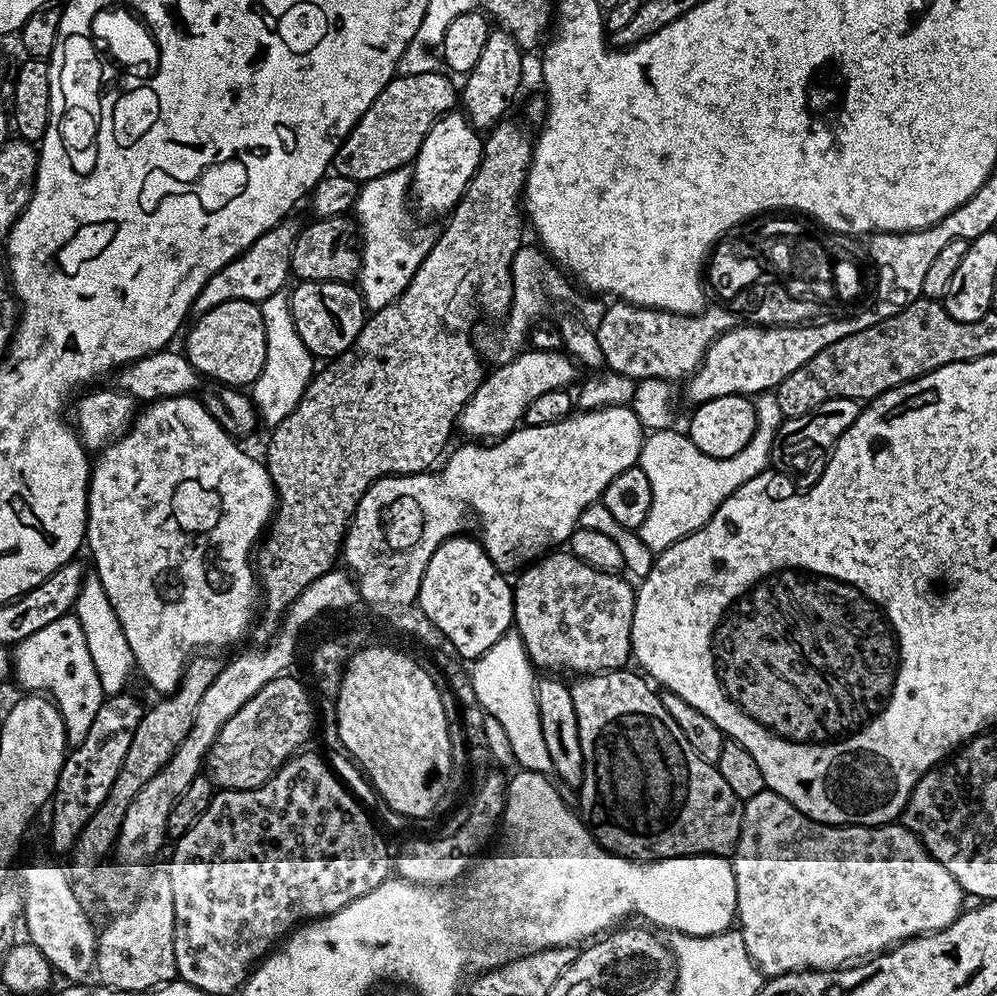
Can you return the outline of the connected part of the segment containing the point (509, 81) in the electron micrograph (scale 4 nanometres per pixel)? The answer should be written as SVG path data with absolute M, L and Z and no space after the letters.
M489 31L482 55L463 77L464 88L462 84L462 111L476 129L490 129L509 115L508 107L515 102L524 80L524 56L509 32Z

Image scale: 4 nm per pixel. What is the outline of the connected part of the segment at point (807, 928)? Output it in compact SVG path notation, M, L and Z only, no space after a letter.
M767 790L754 794L754 798L743 801L740 814L740 836L736 839L736 847L730 856L736 883L736 920L738 930L746 942L746 950L757 968L765 977L781 976L791 972L811 972L813 970L827 970L829 968L843 968L853 962L863 961L865 958L879 956L889 951L897 944L911 940L913 936L923 936L925 932L936 932L939 928L950 926L959 918L965 907L966 893L960 889L958 882L954 882L954 874L942 866L942 862L934 859L922 846L916 837L903 823L893 822L879 826L866 824L823 824L811 820L802 810L798 810L786 798Z

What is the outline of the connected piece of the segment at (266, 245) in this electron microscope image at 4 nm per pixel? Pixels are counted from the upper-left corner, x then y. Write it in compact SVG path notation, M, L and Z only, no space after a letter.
M292 218L271 228L262 238L255 240L242 255L230 261L225 268L218 270L202 286L202 290L196 295L192 304L192 312L196 316L206 314L214 306L222 306L222 302L231 300L255 300L263 302L270 300L274 293L285 287L284 283L290 280L292 270L292 247L296 241L296 235L300 232L301 225L295 224Z

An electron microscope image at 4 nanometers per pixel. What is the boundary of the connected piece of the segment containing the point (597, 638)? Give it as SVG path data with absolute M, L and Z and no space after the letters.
M552 550L540 557L539 560L527 565L515 577L514 591L512 593L512 611L514 613L514 630L522 638L524 649L528 658L537 669L548 668L549 673L564 674L560 672L580 672L576 674L595 674L598 672L611 672L625 667L624 664L632 656L632 623L634 622L634 606L636 605L636 588L628 585L616 572L603 572L594 566L582 562L577 556L567 550Z

